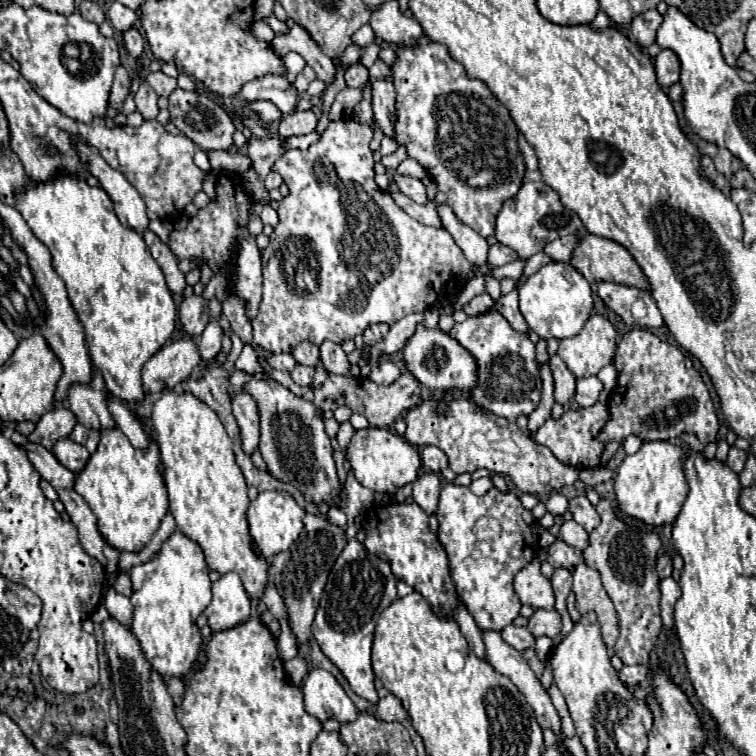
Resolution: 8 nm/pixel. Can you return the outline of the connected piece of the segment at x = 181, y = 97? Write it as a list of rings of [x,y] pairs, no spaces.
[[[176,88],[170,94],[170,122],[184,134],[188,136],[196,146],[200,146],[206,152],[212,150],[228,150],[232,148],[232,134],[234,134],[234,124],[232,118],[226,114],[226,110],[216,104],[208,94],[204,92],[186,92],[182,88]]]

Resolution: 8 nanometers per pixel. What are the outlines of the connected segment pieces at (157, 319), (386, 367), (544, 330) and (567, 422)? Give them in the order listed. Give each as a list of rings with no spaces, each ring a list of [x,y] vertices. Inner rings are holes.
[[[58,176],[46,184],[28,184],[26,192],[16,196],[16,210],[22,212],[34,236],[50,250],[52,266],[66,284],[68,298],[84,326],[90,358],[102,372],[108,392],[132,406],[142,402],[146,398],[140,376],[144,362],[148,362],[172,336],[178,314],[172,292],[164,282],[164,274],[150,256],[144,238],[138,232],[124,228],[112,210],[108,194],[102,188],[88,186],[82,178]]]
[[[380,358],[376,364],[372,364],[372,372],[368,378],[376,384],[392,384],[398,376],[400,376],[398,366],[394,366],[388,358]]]
[[[552,262],[542,266],[536,274],[526,278],[526,282],[518,288],[520,294],[520,312],[542,340],[550,338],[570,338],[576,336],[592,312],[592,290],[586,278],[576,272],[570,264]]]
[[[596,402],[588,408],[570,408],[560,418],[548,418],[542,428],[534,434],[534,440],[538,444],[544,444],[552,450],[552,454],[564,462],[572,464],[576,468],[600,468],[602,466],[602,454],[606,450],[606,444],[598,438],[604,424],[608,422],[608,406],[602,402]]]

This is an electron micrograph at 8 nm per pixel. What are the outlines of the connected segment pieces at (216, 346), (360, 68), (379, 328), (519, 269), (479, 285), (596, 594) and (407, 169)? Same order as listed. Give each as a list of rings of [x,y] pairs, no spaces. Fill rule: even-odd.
[[[220,318],[210,320],[210,324],[206,326],[206,330],[202,332],[202,336],[198,338],[198,348],[200,348],[200,356],[204,360],[212,360],[218,352],[220,352],[220,338],[222,338],[222,328],[218,324]]]
[[[360,62],[354,64],[354,66],[350,66],[350,68],[346,70],[344,78],[346,78],[346,84],[348,84],[350,88],[358,88],[358,90],[364,90],[364,86],[370,84],[368,70],[366,70],[366,66],[360,64]]]
[[[372,324],[372,326],[368,326],[366,330],[364,330],[364,344],[374,344],[374,342],[378,342],[384,334],[388,332],[388,326],[386,324]]]
[[[518,258],[518,260],[510,262],[510,264],[500,266],[500,268],[494,268],[494,270],[488,270],[486,264],[484,264],[478,272],[480,274],[492,274],[498,280],[502,280],[502,278],[514,278],[514,280],[518,280],[522,276],[522,272],[524,272],[524,266],[526,266],[526,260],[524,258]]]
[[[478,275],[471,280],[468,280],[465,283],[465,288],[463,291],[457,296],[456,308],[454,308],[454,312],[456,312],[456,310],[461,310],[462,306],[470,302],[474,296],[484,292],[486,292],[486,288],[483,276]]]
[[[578,564],[574,570],[572,590],[576,594],[578,612],[584,614],[584,612],[594,610],[598,616],[602,638],[604,638],[606,646],[614,646],[616,638],[618,638],[618,614],[614,610],[610,596],[606,594],[606,590],[602,586],[600,572],[586,564]]]
[[[410,156],[398,166],[398,172],[414,176],[414,178],[426,178],[428,176],[428,172],[424,172],[424,166],[418,160],[412,160]]]

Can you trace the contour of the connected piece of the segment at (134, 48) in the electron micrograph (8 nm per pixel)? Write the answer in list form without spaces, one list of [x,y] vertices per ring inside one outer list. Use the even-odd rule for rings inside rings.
[[[130,28],[130,30],[124,32],[124,44],[126,44],[126,50],[134,58],[138,58],[142,54],[142,50],[144,50],[144,38],[140,36],[140,32],[136,28]]]

